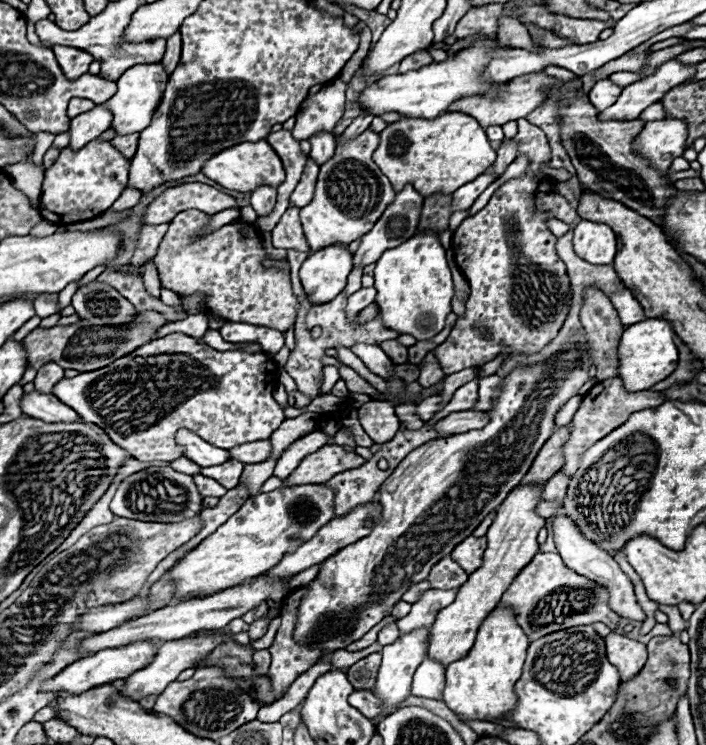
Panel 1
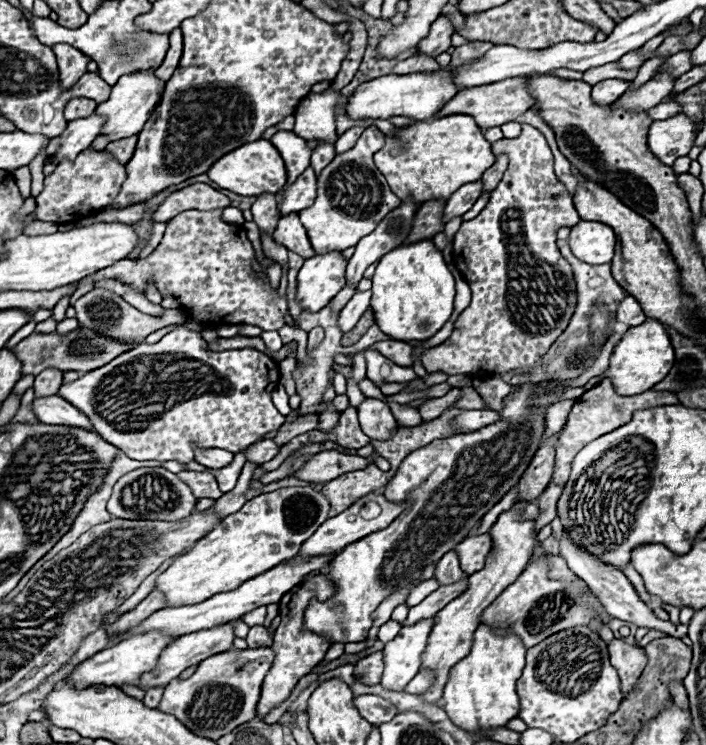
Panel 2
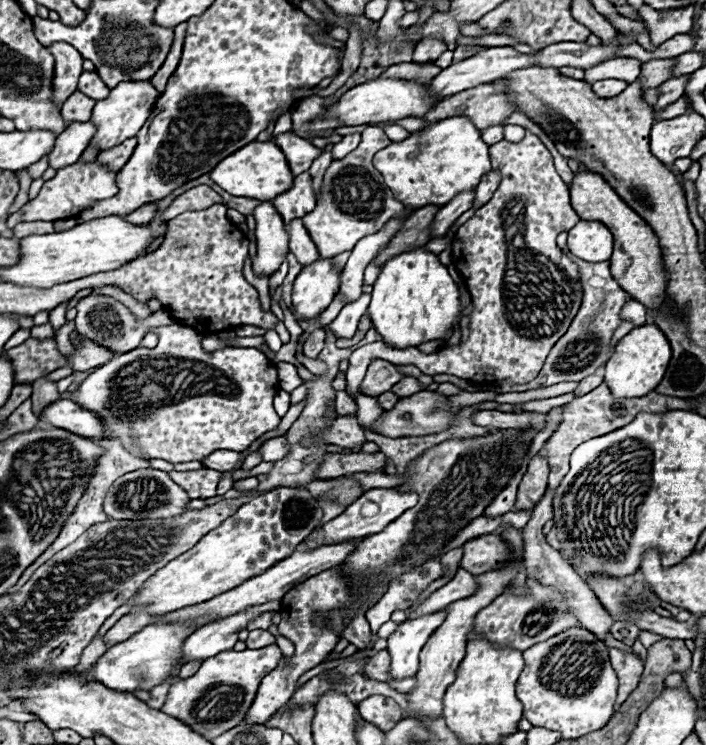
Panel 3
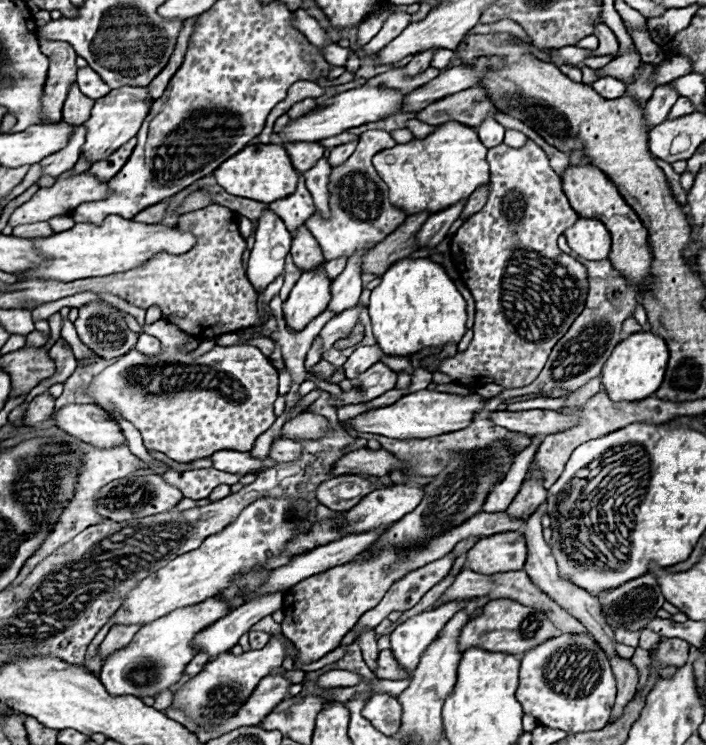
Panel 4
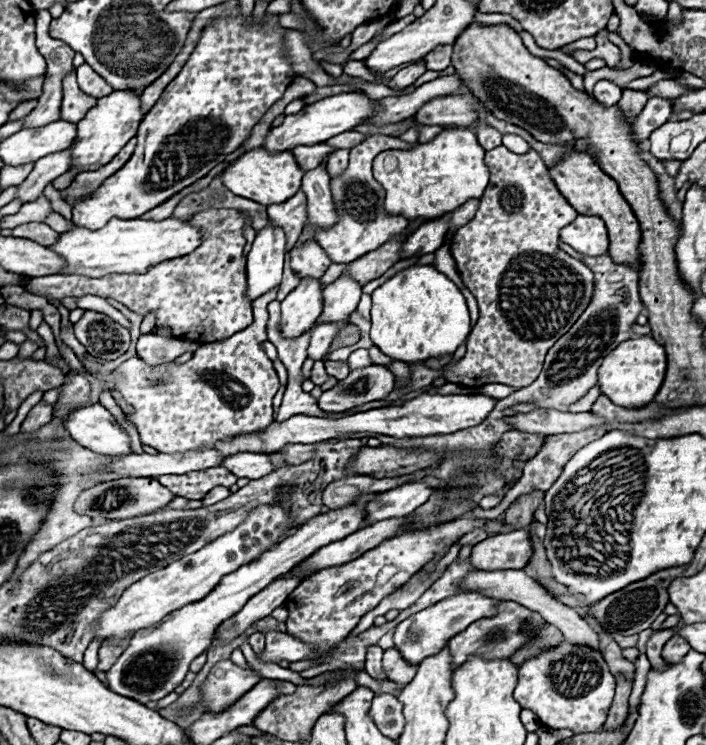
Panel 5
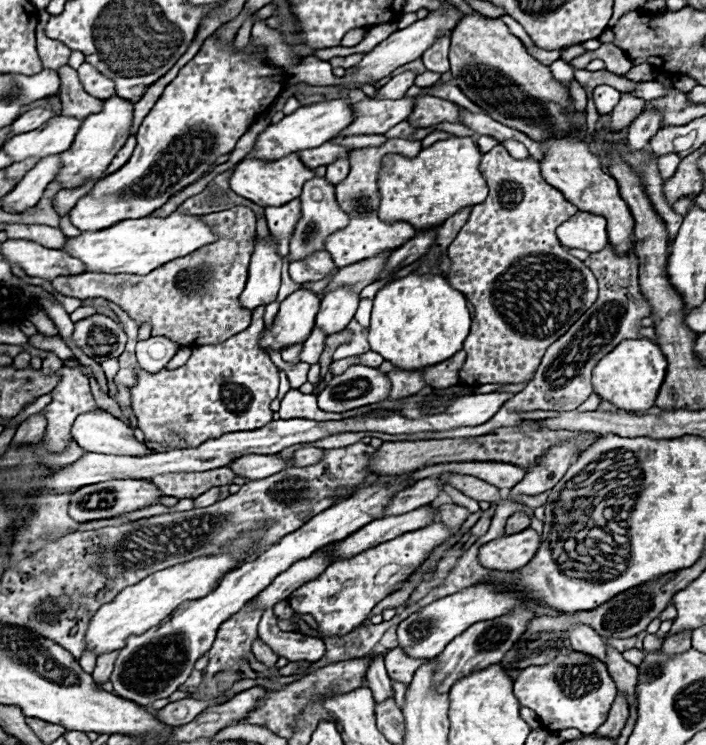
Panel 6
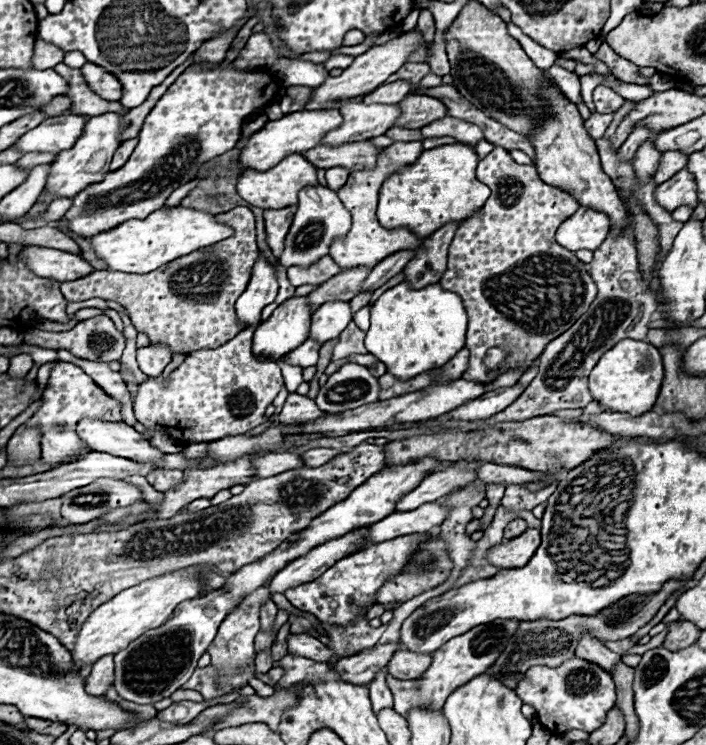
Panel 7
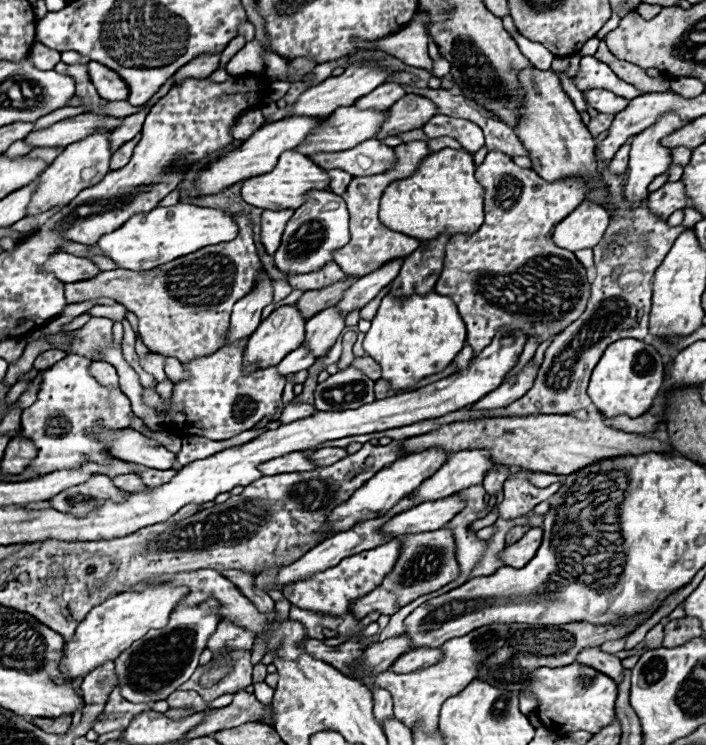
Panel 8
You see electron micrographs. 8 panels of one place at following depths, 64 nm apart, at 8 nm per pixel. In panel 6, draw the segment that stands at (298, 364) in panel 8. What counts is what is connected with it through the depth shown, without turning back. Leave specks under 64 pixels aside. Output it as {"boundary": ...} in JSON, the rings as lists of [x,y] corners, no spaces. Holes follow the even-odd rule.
{"boundary":[[[314,328],[312,334],[304,342],[304,350],[300,354],[300,360],[302,362],[308,362],[308,364],[316,364],[318,358],[320,358],[320,354],[322,354],[322,350],[324,350],[326,338],[328,338],[328,334],[324,330]]]}

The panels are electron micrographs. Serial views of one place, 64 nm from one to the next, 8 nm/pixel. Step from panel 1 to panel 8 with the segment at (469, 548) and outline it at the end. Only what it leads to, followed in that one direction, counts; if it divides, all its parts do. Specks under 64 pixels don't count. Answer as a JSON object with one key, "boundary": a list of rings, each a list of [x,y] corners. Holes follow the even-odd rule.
{"boundary":[[[530,528],[518,542],[506,546],[498,558],[502,560],[504,566],[512,566],[512,568],[522,568],[530,562],[530,558],[534,558],[534,552],[538,550],[542,542],[542,528]]]}

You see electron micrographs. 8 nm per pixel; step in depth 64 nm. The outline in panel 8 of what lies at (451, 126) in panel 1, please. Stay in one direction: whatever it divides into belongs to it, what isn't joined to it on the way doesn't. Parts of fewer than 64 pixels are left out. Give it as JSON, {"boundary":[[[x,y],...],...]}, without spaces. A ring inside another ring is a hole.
{"boundary":[[[442,148],[428,154],[412,176],[388,184],[380,200],[380,222],[418,240],[432,240],[442,232],[472,234],[484,222],[484,188],[476,182],[474,170],[474,158],[466,150]]]}

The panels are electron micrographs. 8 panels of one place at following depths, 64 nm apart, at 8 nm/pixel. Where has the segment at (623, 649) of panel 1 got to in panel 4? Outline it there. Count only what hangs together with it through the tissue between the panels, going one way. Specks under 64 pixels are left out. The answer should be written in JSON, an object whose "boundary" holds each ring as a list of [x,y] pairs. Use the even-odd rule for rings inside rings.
{"boundary":[[[612,656],[610,664],[612,664],[614,676],[618,680],[618,696],[616,696],[616,704],[612,706],[612,716],[610,716],[610,722],[614,722],[618,716],[622,716],[624,706],[632,700],[632,696],[636,692],[638,668],[632,664],[632,660],[626,660],[620,656]]]}

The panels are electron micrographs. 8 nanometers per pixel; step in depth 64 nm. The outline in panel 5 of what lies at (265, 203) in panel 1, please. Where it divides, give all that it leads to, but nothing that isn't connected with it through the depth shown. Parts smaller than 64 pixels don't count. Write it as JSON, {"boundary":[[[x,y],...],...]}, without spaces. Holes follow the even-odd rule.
{"boundary":[[[268,222],[256,232],[248,254],[248,296],[256,300],[282,280],[282,264],[286,256],[286,234]]]}

